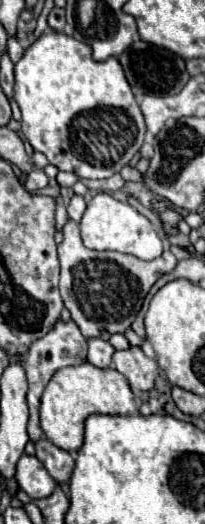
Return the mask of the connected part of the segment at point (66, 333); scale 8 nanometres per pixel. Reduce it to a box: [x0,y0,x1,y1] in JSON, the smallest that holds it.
[23,318,87,442]

